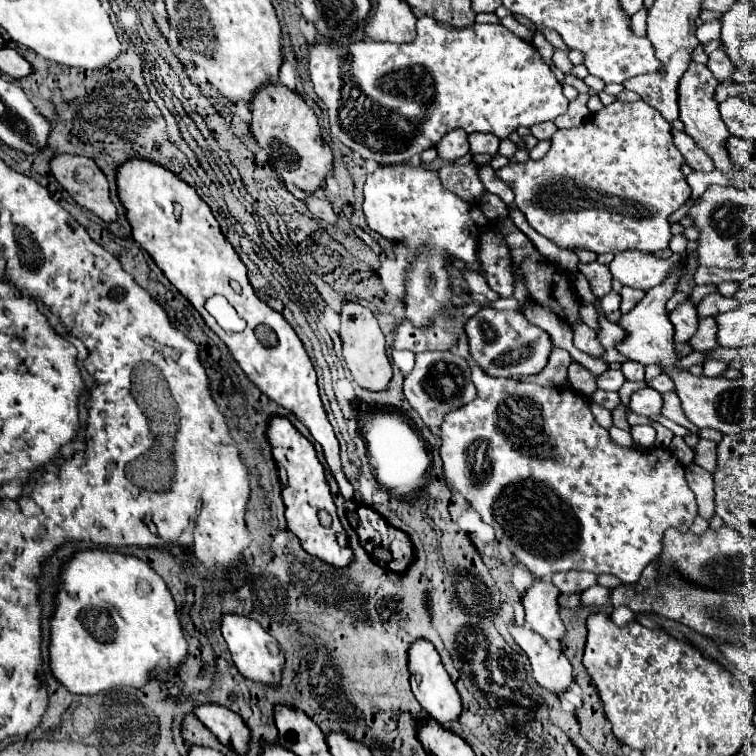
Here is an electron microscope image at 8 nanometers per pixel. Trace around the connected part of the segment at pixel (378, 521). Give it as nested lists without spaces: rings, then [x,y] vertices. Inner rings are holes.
[[[359,505],[355,513],[349,513],[349,523],[357,531],[361,545],[379,545],[391,553],[391,561],[385,565],[395,573],[405,573],[415,561],[413,543],[401,529],[389,525],[377,511],[371,507]]]

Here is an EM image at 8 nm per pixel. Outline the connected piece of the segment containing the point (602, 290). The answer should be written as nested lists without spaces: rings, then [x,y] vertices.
[[[595,261],[595,263],[589,263],[589,265],[581,265],[581,263],[579,263],[579,271],[589,279],[593,293],[597,295],[596,305],[598,305],[599,299],[611,291],[611,281],[613,281],[613,277],[611,277],[609,267],[607,267],[607,265],[599,265],[597,261]]]

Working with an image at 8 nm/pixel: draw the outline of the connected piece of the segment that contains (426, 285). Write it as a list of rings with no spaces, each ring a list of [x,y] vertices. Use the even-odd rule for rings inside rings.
[[[401,163],[379,167],[373,175],[367,175],[363,213],[367,225],[379,235],[393,241],[407,241],[411,255],[405,277],[405,317],[417,327],[431,325],[433,315],[451,303],[449,275],[445,271],[447,261],[453,257],[465,263],[477,261],[477,233],[487,223],[479,205],[469,205],[443,189],[435,171]]]

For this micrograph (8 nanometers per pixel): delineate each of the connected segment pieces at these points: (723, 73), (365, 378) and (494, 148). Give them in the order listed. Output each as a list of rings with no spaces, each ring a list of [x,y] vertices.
[[[723,47],[717,49],[717,51],[713,51],[713,53],[709,55],[707,67],[709,67],[709,71],[715,75],[715,79],[717,79],[719,83],[723,83],[723,85],[733,83],[733,77],[731,77],[731,75],[733,75],[735,67],[733,67],[733,63],[727,59],[727,55],[723,53]]]
[[[341,301],[341,337],[343,337],[343,357],[355,377],[355,381],[371,391],[383,391],[391,379],[391,363],[385,355],[385,335],[379,329],[373,311],[359,301]]]
[[[473,133],[469,135],[469,143],[471,143],[471,153],[495,155],[499,151],[499,139],[489,133]]]

